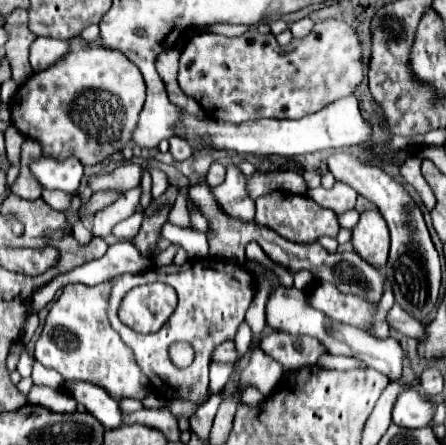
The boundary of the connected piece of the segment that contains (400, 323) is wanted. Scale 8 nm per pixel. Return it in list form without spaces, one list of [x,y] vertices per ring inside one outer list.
[[[398,304],[392,306],[386,320],[396,332],[400,332],[404,336],[410,336],[410,338],[418,338],[426,330],[426,326],[420,320],[414,320],[408,312],[402,312],[402,308],[398,308]]]

